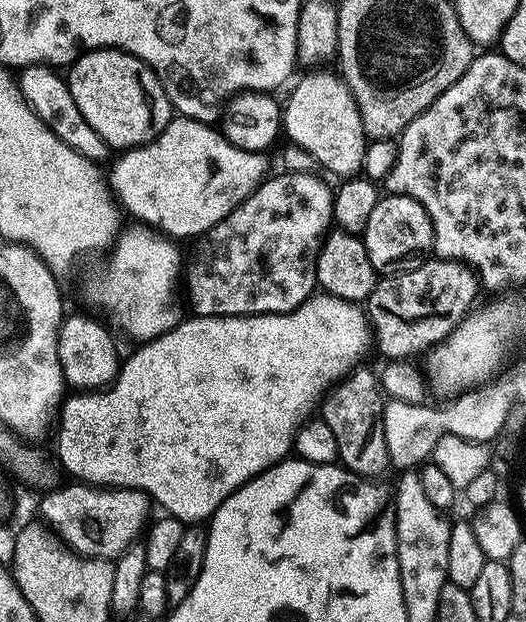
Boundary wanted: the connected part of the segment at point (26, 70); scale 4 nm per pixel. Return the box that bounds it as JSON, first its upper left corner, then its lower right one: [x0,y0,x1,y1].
[18,66,109,163]

